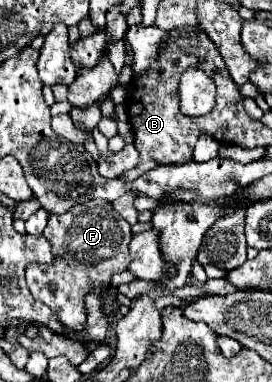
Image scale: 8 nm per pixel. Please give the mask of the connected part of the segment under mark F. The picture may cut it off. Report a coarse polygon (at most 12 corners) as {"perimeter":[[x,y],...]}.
{"perimeter":[[104,199],[50,215],[54,269],[26,267],[34,299],[86,323],[88,283],[130,263],[128,221]]}

